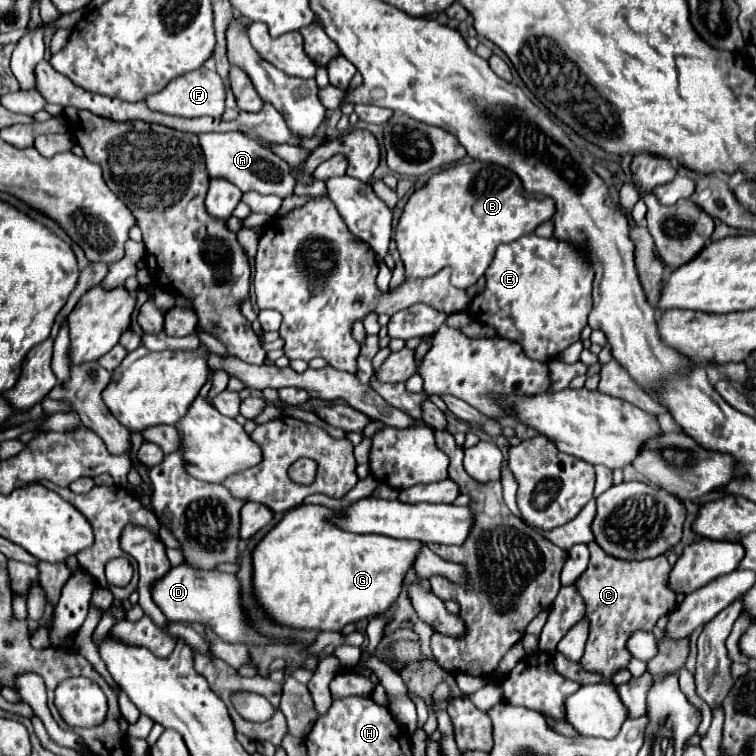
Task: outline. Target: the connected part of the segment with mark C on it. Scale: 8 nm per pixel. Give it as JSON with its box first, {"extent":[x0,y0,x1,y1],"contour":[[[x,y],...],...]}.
{"extent":[575,542,677,678],"contour":[[[589,542],[591,560],[587,570],[575,580],[575,588],[585,602],[585,616],[589,620],[589,638],[581,664],[585,670],[601,672],[611,678],[613,672],[625,668],[631,660],[625,648],[627,638],[635,630],[651,632],[659,616],[677,608],[677,594],[669,588],[671,564],[661,554],[649,560],[617,560],[601,550],[597,542]]]}

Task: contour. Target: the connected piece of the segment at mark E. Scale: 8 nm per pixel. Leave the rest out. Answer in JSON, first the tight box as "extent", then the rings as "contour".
{"extent":[467,234,593,364],"contour":[[[535,234],[523,236],[511,244],[501,244],[495,252],[493,262],[489,264],[485,278],[485,290],[475,296],[467,308],[467,314],[483,324],[491,324],[497,330],[499,338],[509,338],[521,344],[523,352],[531,360],[539,360],[547,364],[549,360],[557,358],[565,348],[581,338],[581,330],[587,326],[587,316],[593,308],[591,298],[591,282],[593,272],[587,258],[575,250],[573,244],[555,240],[555,238],[539,238]]]}

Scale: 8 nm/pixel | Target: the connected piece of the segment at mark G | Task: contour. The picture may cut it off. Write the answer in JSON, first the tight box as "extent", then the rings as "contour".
{"extent":[251,504,421,632],"contour":[[[301,504],[289,510],[281,522],[271,528],[251,550],[253,560],[253,596],[265,616],[295,630],[329,630],[341,632],[349,622],[383,614],[399,596],[403,578],[411,568],[421,542],[397,540],[389,536],[359,536],[339,530],[327,518],[331,510],[315,504]]]}

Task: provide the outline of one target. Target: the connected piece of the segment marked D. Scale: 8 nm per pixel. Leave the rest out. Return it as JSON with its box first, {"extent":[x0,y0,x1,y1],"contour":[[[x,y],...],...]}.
{"extent":[151,564,269,644],"contour":[[[181,564],[171,568],[163,578],[159,578],[151,586],[151,598],[167,616],[169,622],[197,622],[209,624],[219,638],[225,642],[239,644],[265,644],[269,642],[265,636],[253,632],[253,628],[245,620],[245,612],[239,606],[239,582],[235,574],[223,574],[219,570],[201,570],[191,568],[189,564]]]}

